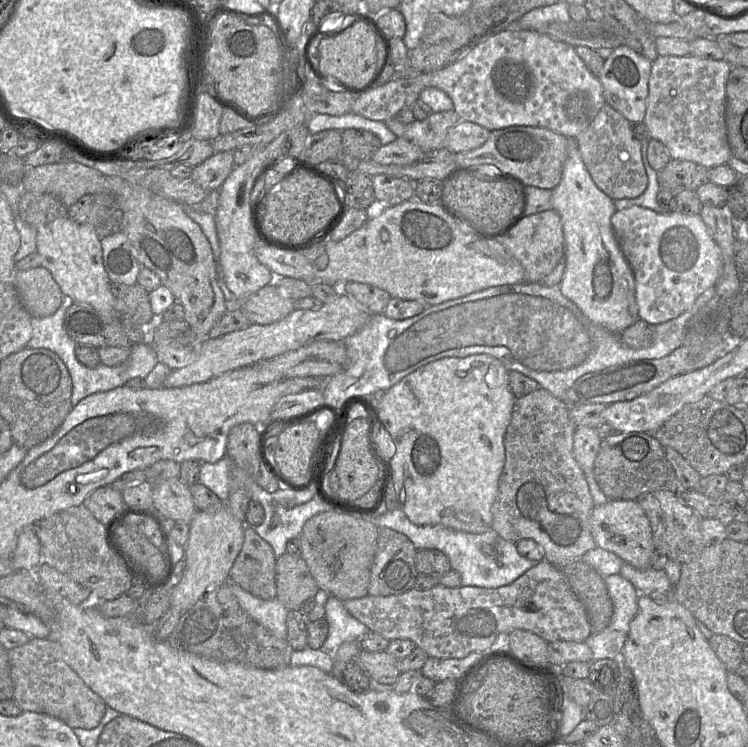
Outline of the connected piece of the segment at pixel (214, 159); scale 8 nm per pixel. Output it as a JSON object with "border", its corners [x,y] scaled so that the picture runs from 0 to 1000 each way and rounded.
{"border":[[[313,202],[286,205],[261,222],[254,238],[277,257],[293,254],[313,225]]]}

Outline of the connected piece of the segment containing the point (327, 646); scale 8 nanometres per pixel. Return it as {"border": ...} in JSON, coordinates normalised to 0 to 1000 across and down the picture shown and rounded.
{"border":[[[426,788],[420,803],[424,810],[434,810],[434,829],[440,835],[439,853],[428,870],[447,874],[459,861],[483,857],[495,845],[465,819],[459,810],[460,805],[443,798],[437,791]]]}

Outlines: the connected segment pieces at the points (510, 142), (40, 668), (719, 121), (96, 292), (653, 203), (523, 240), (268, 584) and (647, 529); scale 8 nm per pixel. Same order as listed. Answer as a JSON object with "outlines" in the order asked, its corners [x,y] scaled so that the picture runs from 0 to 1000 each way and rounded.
{"outlines":[[[[682,169],[678,171],[655,175],[655,181],[654,181],[652,186],[642,197],[631,199],[628,202],[623,202],[623,203],[610,205],[608,206],[608,217],[610,217],[611,222],[643,221],[644,225],[654,229],[655,232],[662,232],[664,228],[670,228],[670,229],[679,230],[679,232],[683,232],[689,236],[691,236],[702,245],[702,248],[739,254],[747,246],[747,244],[750,241],[753,225],[754,225],[758,209],[761,206],[762,187],[769,187],[769,186],[759,186],[759,185],[749,181],[747,178],[743,178],[731,171],[710,170],[710,169]]],[[[41,854],[31,865],[11,870],[17,938],[31,952],[48,953],[83,964],[95,976],[124,976],[143,946],[87,885],[82,865],[68,855]]],[[[926,74],[880,75],[870,87],[861,165],[869,185],[885,190],[898,213],[933,218],[947,226],[972,220],[979,209],[971,171],[971,110],[979,88],[969,80]]],[[[90,289],[49,308],[47,336],[55,357],[66,361],[86,396],[92,398],[95,404],[119,407],[142,424],[163,426],[154,412],[134,321],[123,304],[106,300]]],[[[857,187],[857,201],[858,201],[858,216],[864,228],[866,245],[862,256],[850,265],[844,266],[829,266],[829,269],[822,276],[822,280],[830,281],[834,278],[841,278],[845,276],[856,276],[860,278],[869,280],[878,285],[890,285],[900,281],[888,281],[881,276],[878,270],[878,257],[882,253],[882,248],[878,241],[878,229],[876,229],[865,214],[865,195],[868,187]]],[[[741,280],[702,289],[686,307],[674,313],[664,313],[663,319],[695,352],[705,379],[723,378],[754,348],[751,296]]],[[[338,705],[326,707],[326,726],[306,778],[352,803],[369,801],[369,744],[362,730]]],[[[814,669],[806,676],[794,677],[790,688],[790,714],[801,734],[824,742],[834,752],[856,763],[870,760],[870,747],[876,740],[872,708],[868,693],[850,669]]]]}

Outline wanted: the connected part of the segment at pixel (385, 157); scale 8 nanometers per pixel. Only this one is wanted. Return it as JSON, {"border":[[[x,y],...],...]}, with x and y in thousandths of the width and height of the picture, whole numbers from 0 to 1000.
{"border":[[[531,185],[528,189],[511,194],[496,209],[496,214],[511,221],[544,221],[563,213],[568,203],[553,191]]]}

